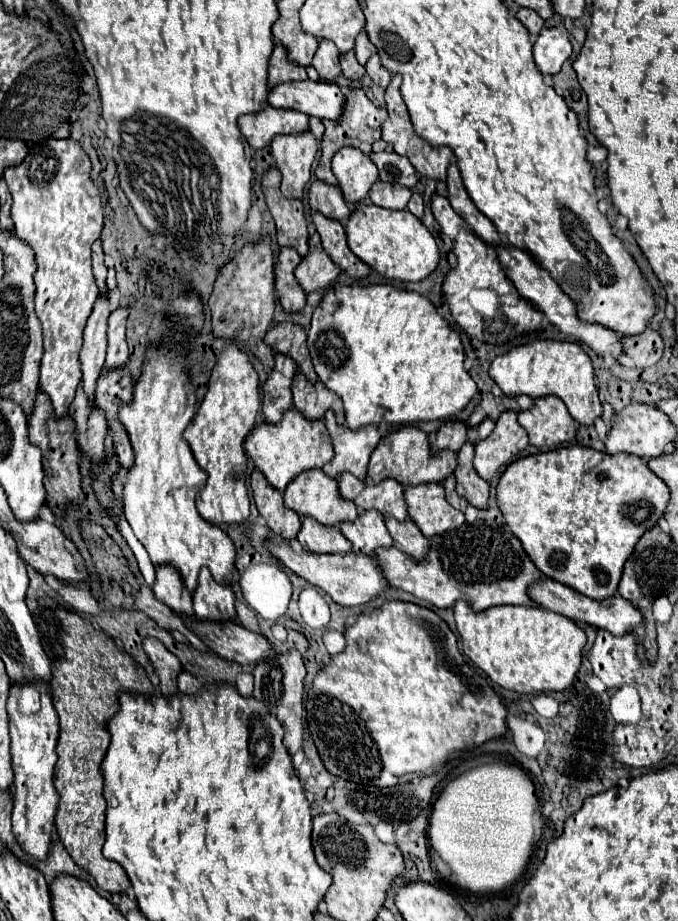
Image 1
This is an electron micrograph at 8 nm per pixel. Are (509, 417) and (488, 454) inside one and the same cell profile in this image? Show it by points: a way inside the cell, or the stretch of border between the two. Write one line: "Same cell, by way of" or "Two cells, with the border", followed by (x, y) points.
Same cell, by way of (502, 428), (500, 445)

